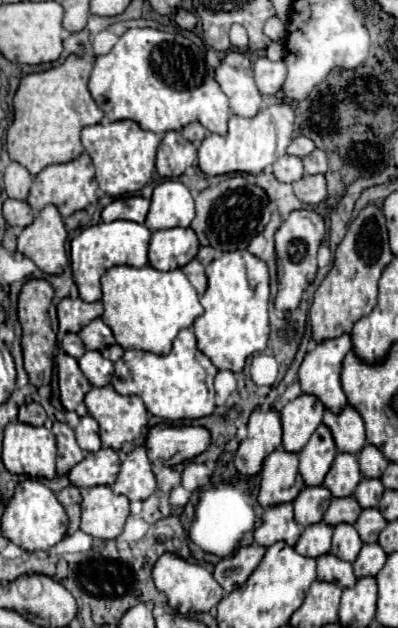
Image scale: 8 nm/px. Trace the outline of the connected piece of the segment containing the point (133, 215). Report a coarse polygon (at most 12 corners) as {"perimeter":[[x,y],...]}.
{"perimeter":[[143,196],[115,198],[101,212],[103,222],[131,220],[143,224],[149,200]]}

